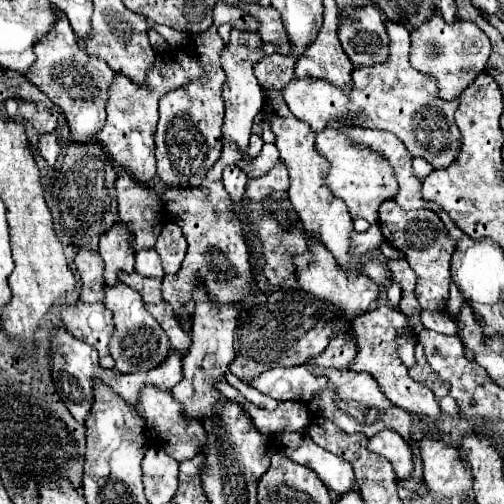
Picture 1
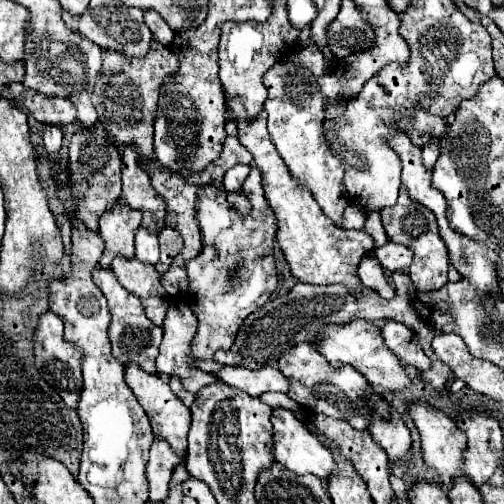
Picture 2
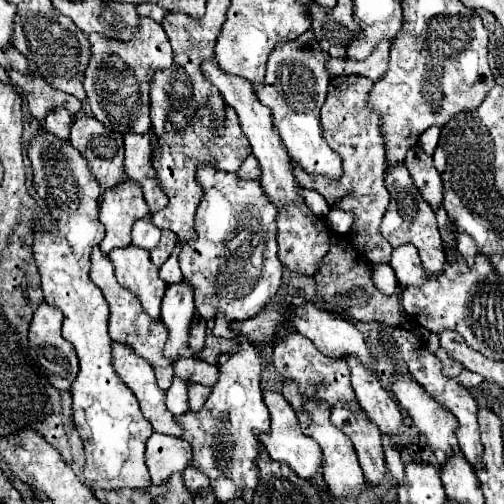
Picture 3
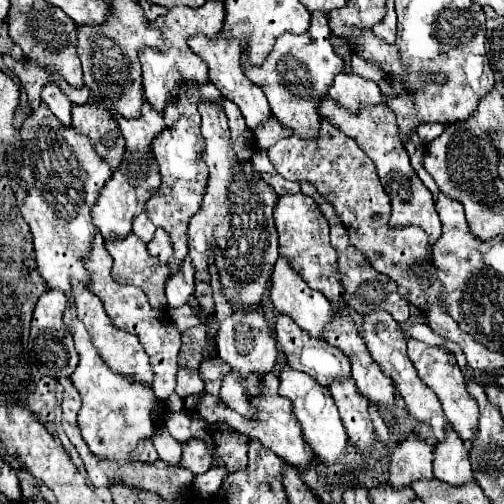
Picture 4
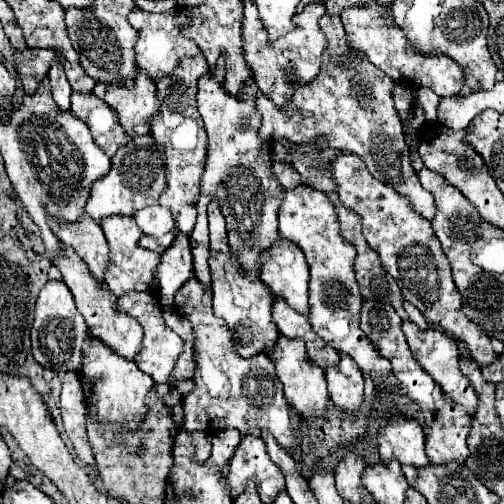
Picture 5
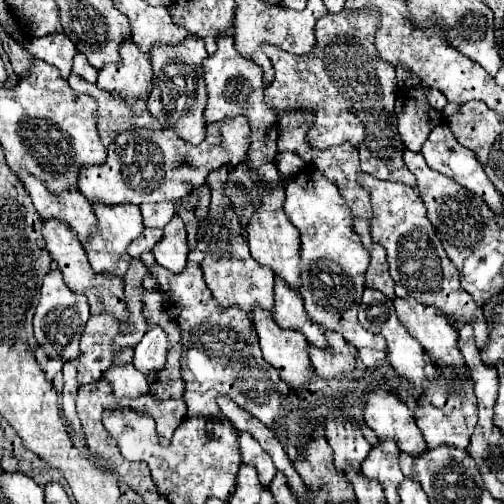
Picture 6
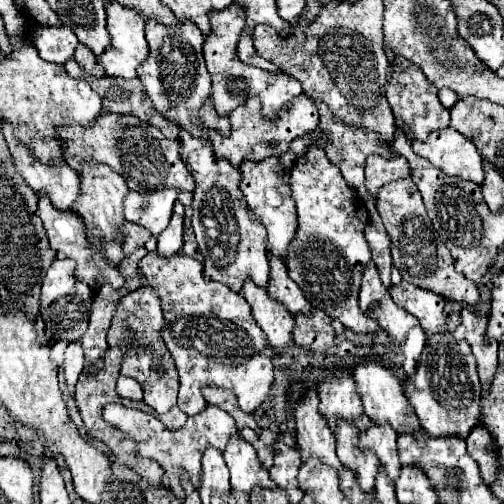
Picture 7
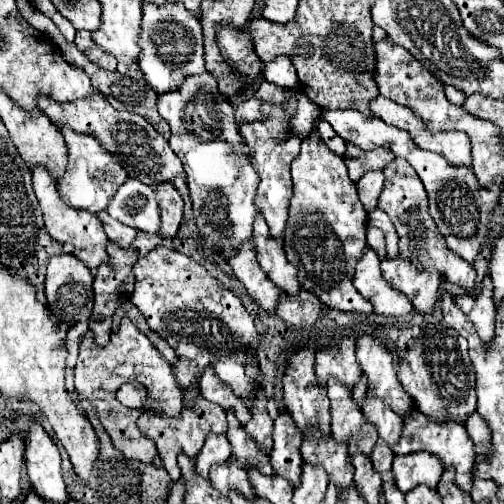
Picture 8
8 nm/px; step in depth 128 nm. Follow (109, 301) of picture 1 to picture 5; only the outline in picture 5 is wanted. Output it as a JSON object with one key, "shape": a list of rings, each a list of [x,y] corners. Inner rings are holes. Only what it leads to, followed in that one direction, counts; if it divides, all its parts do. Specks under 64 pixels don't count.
{"shape":[[[86,214],[84,220],[80,220],[80,224],[56,224],[56,220],[50,220],[50,228],[64,246],[74,248],[74,252],[86,262],[96,282],[102,288],[106,288],[104,272],[110,266],[110,258],[108,258],[110,250],[102,228]],[[128,292],[120,298],[116,298],[114,310],[132,316],[144,328],[144,352],[140,352],[140,360],[136,360],[138,368],[142,372],[150,374],[156,384],[170,384],[172,382],[172,368],[184,348],[184,340],[172,328],[166,326],[158,300],[148,292]]]}

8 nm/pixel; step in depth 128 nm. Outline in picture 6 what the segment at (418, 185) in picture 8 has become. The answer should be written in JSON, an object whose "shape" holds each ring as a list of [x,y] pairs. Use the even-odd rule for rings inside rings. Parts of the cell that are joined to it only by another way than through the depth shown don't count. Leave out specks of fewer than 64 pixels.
{"shape":[[[358,174],[360,186],[370,194],[372,202],[372,220],[370,234],[376,244],[382,244],[388,252],[390,276],[396,284],[404,286],[412,298],[416,298],[424,306],[432,306],[448,318],[460,320],[460,324],[470,324],[474,328],[474,340],[478,350],[482,350],[488,342],[486,320],[476,306],[476,302],[460,288],[460,274],[456,266],[448,260],[442,242],[436,238],[436,232],[426,216],[426,208],[422,198],[408,186],[400,182],[378,180],[372,174]]]}

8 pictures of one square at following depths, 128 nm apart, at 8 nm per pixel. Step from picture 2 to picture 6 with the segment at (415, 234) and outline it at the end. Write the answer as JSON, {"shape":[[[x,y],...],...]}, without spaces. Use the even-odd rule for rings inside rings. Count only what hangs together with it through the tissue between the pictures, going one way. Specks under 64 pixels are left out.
{"shape":[[[346,12],[328,14],[322,18],[328,24],[316,24],[316,48],[312,56],[292,56],[278,48],[264,48],[272,60],[276,78],[264,90],[266,104],[278,112],[288,108],[312,108],[314,120],[306,130],[306,142],[316,150],[350,142],[360,152],[360,168],[380,180],[402,182],[418,192],[416,178],[404,164],[404,142],[396,128],[392,104],[396,100],[398,80],[390,64],[382,64],[372,46],[376,30],[376,12]]]}

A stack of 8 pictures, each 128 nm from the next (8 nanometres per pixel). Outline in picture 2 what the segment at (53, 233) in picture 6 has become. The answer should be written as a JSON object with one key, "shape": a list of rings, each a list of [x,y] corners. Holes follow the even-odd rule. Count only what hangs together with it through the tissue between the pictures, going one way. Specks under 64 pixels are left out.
{"shape":[[[134,364],[126,366],[126,384],[130,386],[130,390],[138,398],[140,406],[148,414],[154,436],[158,440],[166,440],[170,444],[170,448],[172,448],[174,454],[184,456],[186,454],[186,434],[188,434],[188,428],[190,428],[190,420],[192,420],[190,408],[184,406],[178,396],[174,396],[174,392],[168,388],[166,380],[162,380],[156,374],[148,374],[148,372],[136,368]]]}

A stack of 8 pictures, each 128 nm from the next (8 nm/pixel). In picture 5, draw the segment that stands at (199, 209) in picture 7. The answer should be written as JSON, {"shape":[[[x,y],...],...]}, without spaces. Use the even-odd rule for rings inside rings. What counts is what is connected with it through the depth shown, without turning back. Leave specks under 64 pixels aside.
{"shape":[[[218,204],[208,206],[208,222],[210,222],[210,274],[212,274],[212,292],[214,292],[214,314],[226,322],[232,332],[232,340],[236,342],[236,354],[242,358],[252,358],[258,354],[270,354],[274,342],[278,340],[276,324],[272,322],[272,294],[264,288],[260,280],[248,280],[236,260],[228,256],[228,240],[226,240],[226,224]]]}

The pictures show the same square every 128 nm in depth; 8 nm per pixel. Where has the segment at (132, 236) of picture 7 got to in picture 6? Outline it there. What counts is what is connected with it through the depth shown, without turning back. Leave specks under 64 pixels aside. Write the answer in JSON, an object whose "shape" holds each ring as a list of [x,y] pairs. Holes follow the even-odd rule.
{"shape":[[[144,228],[144,232],[128,246],[128,252],[132,254],[132,258],[140,258],[146,250],[152,250],[160,240],[162,240],[164,232],[156,230],[156,228]]]}

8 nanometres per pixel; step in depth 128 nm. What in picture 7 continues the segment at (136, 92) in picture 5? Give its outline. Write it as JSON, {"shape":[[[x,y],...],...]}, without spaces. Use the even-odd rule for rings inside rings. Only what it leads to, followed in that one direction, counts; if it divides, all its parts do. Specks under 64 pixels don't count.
{"shape":[[[110,2],[106,6],[106,12],[108,12],[108,32],[112,38],[112,46],[108,48],[108,52],[104,52],[104,56],[100,56],[98,64],[104,68],[104,76],[132,80],[138,76],[136,70],[142,66],[142,62],[150,54],[150,48],[144,38],[144,20],[134,10],[122,6],[118,2]]]}

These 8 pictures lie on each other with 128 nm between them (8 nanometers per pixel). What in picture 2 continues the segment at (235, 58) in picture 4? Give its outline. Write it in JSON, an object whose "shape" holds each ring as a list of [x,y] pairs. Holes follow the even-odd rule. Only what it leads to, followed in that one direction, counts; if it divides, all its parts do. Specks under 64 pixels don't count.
{"shape":[[[240,98],[226,99],[233,116],[237,121],[238,136],[240,142],[252,152],[254,164],[264,170],[264,196],[268,204],[272,206],[276,220],[278,220],[278,244],[284,252],[286,262],[290,264],[292,274],[306,284],[344,284],[352,296],[362,294],[362,280],[358,276],[358,266],[364,256],[374,252],[374,240],[370,234],[362,230],[344,230],[336,228],[324,212],[320,212],[320,206],[316,200],[312,200],[310,192],[304,192],[296,180],[292,180],[288,168],[284,168],[284,162],[280,160],[280,154],[276,152],[276,146],[272,144],[266,128],[266,111],[260,112],[260,116],[250,119],[242,106]]]}

